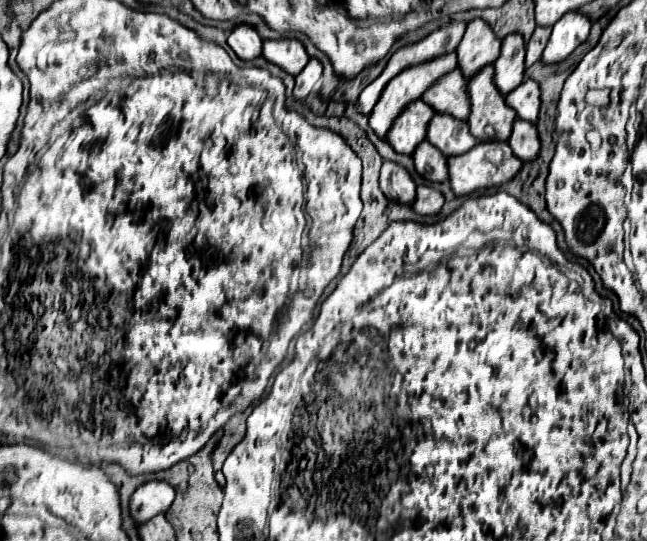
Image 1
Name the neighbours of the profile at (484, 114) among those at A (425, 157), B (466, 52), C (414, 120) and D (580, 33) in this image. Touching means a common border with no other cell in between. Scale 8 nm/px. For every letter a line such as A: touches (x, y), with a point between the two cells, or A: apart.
A: apart
B: touches (479, 69)
C: apart
D: apart

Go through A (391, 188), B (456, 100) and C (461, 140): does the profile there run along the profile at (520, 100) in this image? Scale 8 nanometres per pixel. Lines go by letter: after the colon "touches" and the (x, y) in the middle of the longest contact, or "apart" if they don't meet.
A: apart
B: apart
C: apart

